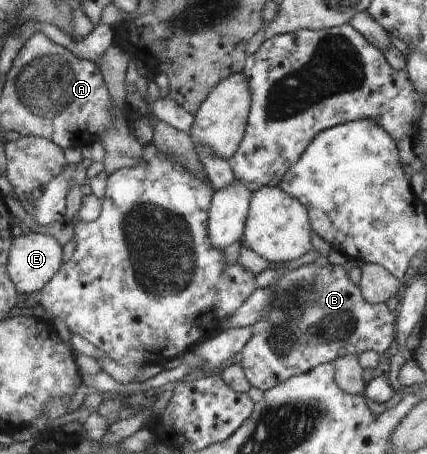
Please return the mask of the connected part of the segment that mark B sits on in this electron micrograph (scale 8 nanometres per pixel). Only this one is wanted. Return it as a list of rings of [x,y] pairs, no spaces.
[[[311,262],[293,270],[285,270],[273,282],[270,288],[275,294],[275,302],[267,314],[263,314],[261,320],[253,325],[253,338],[241,350],[241,368],[255,388],[265,392],[291,377],[308,373],[317,365],[332,363],[339,356],[341,348],[345,348],[345,354],[355,354],[358,357],[367,350],[380,354],[391,346],[395,338],[395,316],[389,312],[387,304],[373,304],[361,298],[359,285],[355,286],[349,277],[347,268],[341,268],[341,265],[329,263],[319,266]]]

